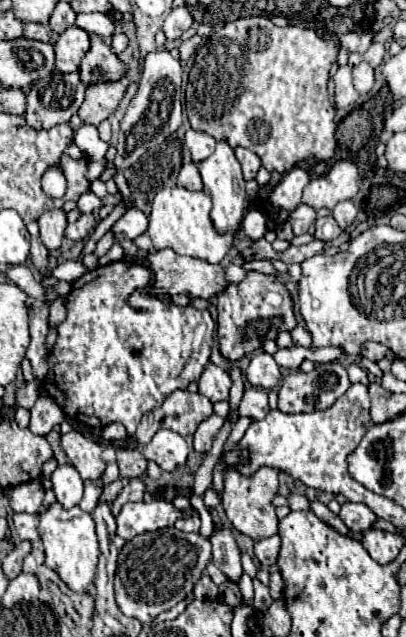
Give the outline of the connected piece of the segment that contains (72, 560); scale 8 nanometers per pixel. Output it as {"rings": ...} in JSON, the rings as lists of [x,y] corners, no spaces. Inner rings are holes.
{"rings":[[[53,503],[47,511],[39,513],[39,529],[45,547],[45,565],[53,569],[71,591],[87,593],[95,583],[97,563],[101,555],[93,517],[81,511],[77,505],[73,509],[61,509],[61,505]]]}

